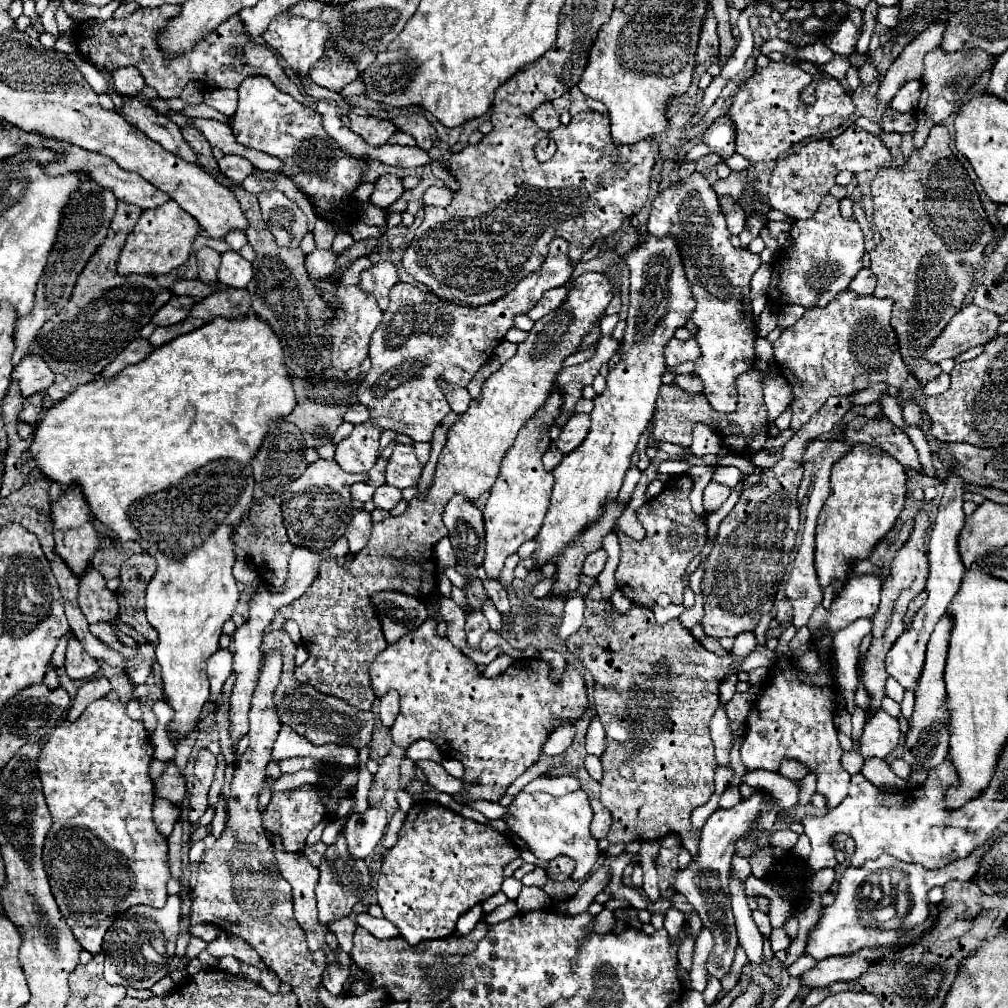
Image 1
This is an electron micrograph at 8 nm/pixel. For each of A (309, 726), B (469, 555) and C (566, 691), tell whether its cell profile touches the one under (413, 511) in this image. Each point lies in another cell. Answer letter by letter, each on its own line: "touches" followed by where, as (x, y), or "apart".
A: touches (328, 694)
B: touches (448, 502)
C: touches (369, 672)

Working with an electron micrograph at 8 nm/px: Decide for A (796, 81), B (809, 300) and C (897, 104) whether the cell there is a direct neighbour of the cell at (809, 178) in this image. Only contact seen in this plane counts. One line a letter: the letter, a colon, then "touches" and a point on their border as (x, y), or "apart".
A: touches (782, 157)
B: touches (815, 211)
C: apart

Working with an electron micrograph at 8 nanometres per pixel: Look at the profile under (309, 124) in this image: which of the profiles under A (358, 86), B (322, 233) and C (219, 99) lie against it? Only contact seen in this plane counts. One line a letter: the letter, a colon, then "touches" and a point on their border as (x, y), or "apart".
A: apart
B: touches (325, 219)
C: touches (237, 104)

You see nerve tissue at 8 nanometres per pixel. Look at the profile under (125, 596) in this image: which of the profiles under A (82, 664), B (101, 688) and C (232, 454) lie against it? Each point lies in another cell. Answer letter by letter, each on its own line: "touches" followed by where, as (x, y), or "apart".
A: apart
B: apart
C: touches (144, 596)

